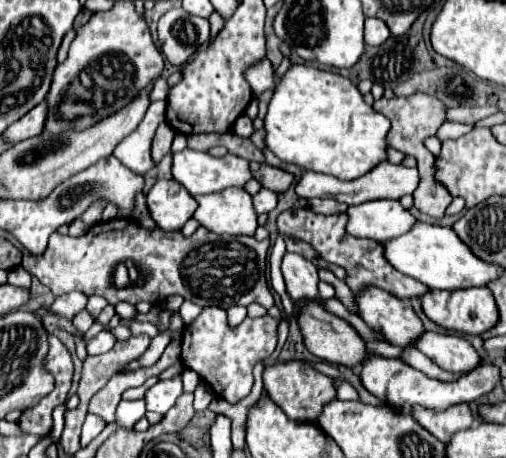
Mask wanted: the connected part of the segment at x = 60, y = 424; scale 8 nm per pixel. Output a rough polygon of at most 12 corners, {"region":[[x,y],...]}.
{"region":[[56,407],[54,417],[54,427],[48,433],[54,441],[60,437],[64,429],[64,411],[66,407]]}

